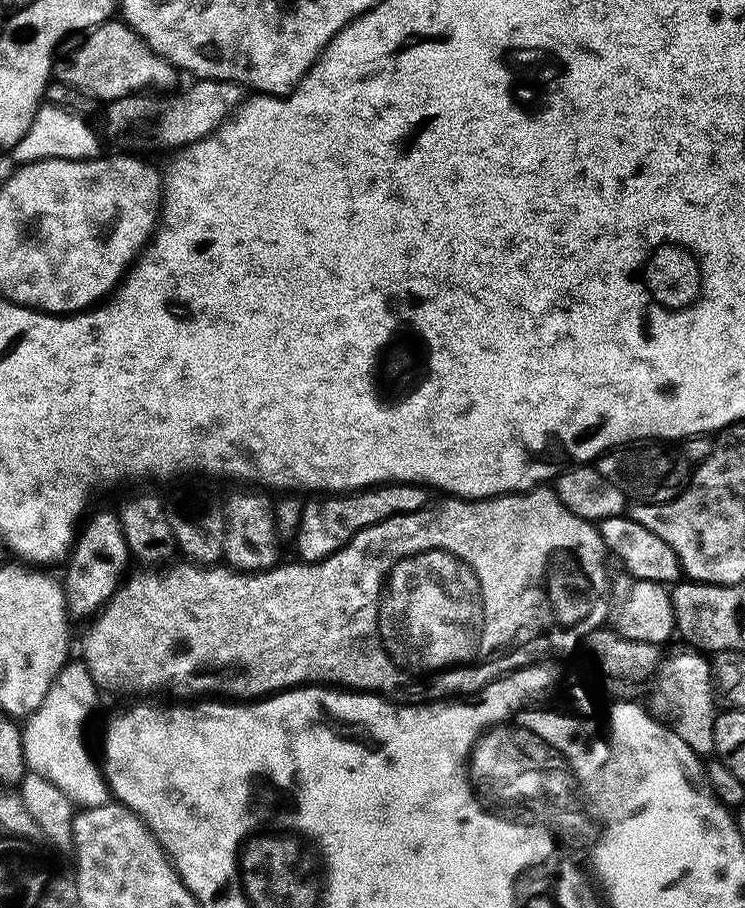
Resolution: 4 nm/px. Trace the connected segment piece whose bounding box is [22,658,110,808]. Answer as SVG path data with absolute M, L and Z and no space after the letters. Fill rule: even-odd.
M74 658L60 668L42 698L42 706L29 715L22 726L25 767L58 786L79 807L93 808L109 803L110 789L103 769L90 756L84 738L84 724L100 700L100 689L81 659Z

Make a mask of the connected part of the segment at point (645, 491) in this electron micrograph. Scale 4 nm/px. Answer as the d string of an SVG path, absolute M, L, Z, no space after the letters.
M636 442L631 446L610 448L594 462L598 474L622 490L629 501L637 504L665 504L688 484L690 465L679 447L664 442Z

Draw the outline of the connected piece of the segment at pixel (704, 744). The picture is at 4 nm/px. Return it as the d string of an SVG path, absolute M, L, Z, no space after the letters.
M685 648L661 665L658 681L662 700L675 721L674 727L684 742L699 756L713 753L713 726L718 704L712 684L711 661L699 651Z

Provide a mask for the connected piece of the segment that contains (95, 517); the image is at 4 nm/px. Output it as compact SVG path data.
M113 509L112 511L100 510L94 512L87 517L88 522L86 520L79 529L73 548L66 560L68 566L64 576L62 575L64 603L67 604L68 615L72 618L76 618L76 616L91 617L107 601L108 597L124 583L129 571L128 564L132 562L132 555L122 532L119 515Z

